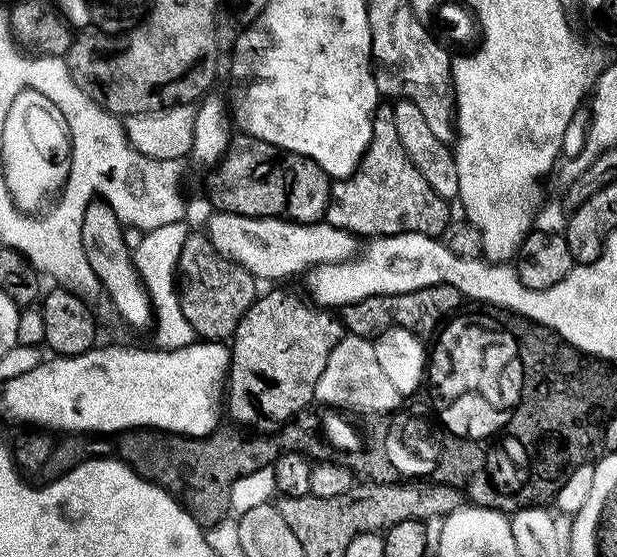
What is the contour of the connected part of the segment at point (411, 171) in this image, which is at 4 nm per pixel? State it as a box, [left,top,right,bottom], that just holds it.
[323,103,451,239]

